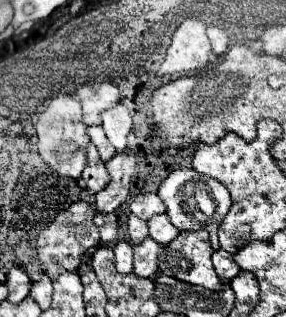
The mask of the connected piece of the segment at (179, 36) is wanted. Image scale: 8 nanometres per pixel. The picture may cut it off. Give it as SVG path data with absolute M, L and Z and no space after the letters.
M186 18L176 28L158 74L170 76L198 70L210 62L210 56L212 48L206 36L206 24L198 18Z

